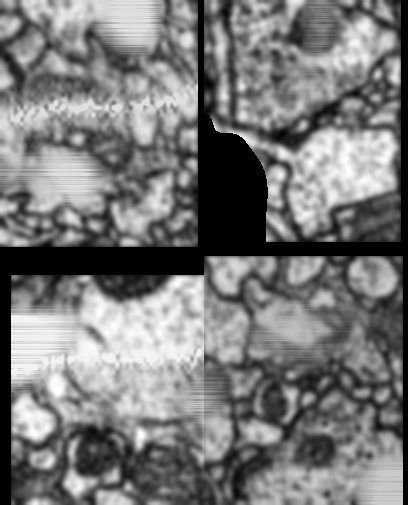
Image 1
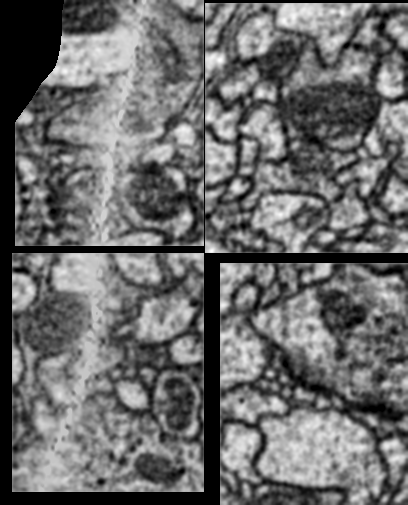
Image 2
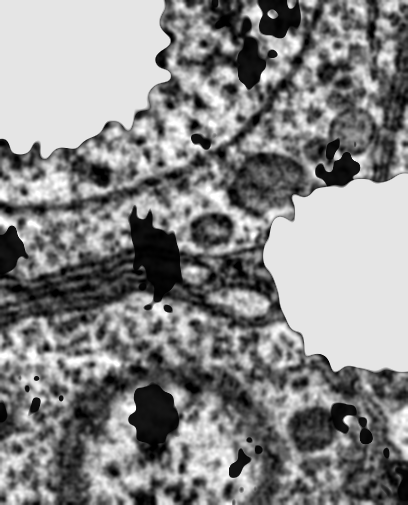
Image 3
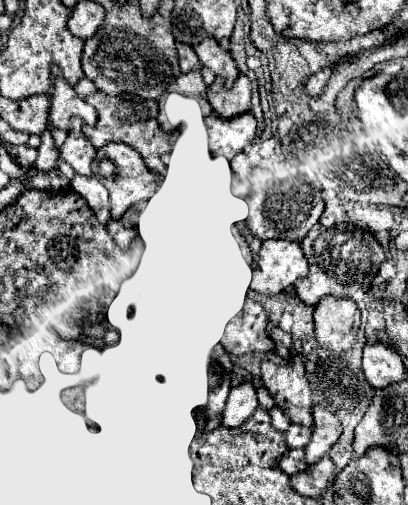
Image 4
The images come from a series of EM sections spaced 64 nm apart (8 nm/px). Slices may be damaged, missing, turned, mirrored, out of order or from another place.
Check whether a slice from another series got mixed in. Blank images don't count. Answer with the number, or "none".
3

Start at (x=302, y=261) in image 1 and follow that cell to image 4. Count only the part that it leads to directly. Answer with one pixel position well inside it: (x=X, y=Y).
(x=281, y=263)

